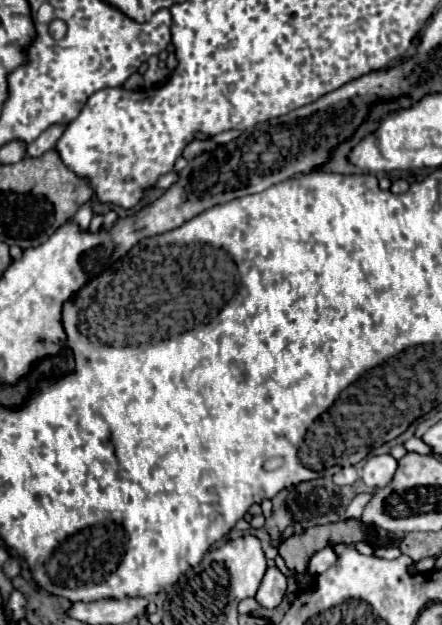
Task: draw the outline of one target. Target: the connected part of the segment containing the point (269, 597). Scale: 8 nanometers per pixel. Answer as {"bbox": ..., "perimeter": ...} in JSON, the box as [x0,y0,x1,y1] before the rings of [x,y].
{"bbox":[255,566,287,608],"perimeter":[[[273,566],[267,568],[255,598],[263,608],[277,608],[285,596],[285,590],[287,590],[287,578],[277,566]]]}

